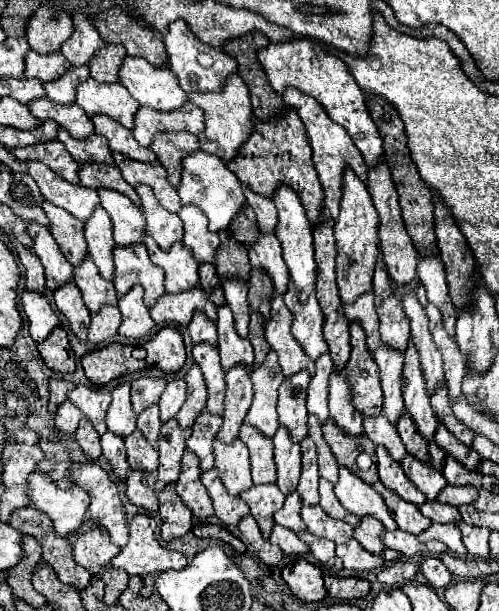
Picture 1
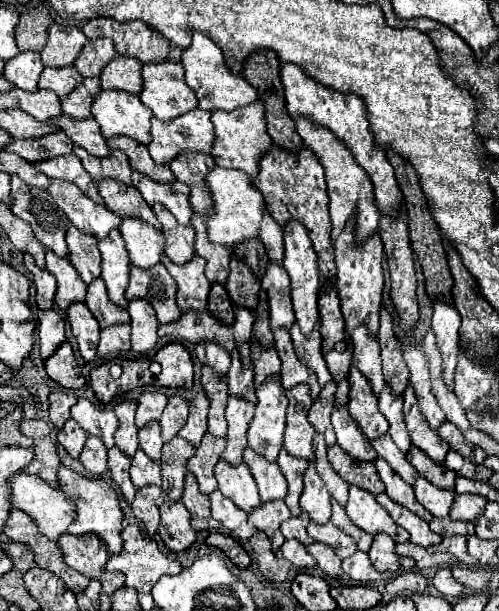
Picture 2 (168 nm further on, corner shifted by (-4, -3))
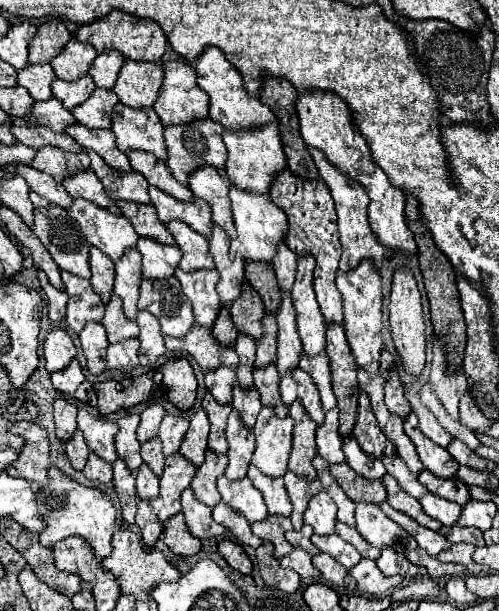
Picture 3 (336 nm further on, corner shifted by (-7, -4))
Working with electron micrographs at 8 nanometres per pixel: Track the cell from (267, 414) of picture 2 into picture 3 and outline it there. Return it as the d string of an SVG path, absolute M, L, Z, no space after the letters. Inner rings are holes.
M271 407L259 411L253 433L257 437L257 449L251 463L271 477L281 477L287 469L287 457L291 451L291 431L293 419L277 417Z

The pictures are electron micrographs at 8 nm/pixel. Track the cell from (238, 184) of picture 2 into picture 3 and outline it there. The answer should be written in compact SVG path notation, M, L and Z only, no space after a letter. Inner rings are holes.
M231 185L229 189L229 199L233 205L233 221L237 229L237 237L231 239L229 253L231 255L241 255L243 259L251 261L271 261L275 255L275 247L279 241L283 241L283 235L287 231L287 221L283 211L269 199L269 195L257 195L247 189L239 189Z

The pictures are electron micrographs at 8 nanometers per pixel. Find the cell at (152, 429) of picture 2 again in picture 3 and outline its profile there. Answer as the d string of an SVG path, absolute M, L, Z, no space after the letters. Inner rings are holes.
M153 437L141 445L141 457L151 467L155 475L163 473L163 451L161 451L161 439Z

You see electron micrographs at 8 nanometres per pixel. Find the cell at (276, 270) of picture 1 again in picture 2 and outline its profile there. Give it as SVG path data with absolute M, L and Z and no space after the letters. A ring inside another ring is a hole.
M268 264L268 270L262 278L262 288L268 294L270 328L276 330L278 326L284 326L290 330L294 324L294 310L290 300L290 278L286 270L278 264Z

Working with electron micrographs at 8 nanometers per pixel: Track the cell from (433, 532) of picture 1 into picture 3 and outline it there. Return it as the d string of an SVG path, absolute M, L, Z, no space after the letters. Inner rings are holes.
M455 543L455 545L451 545L447 551L441 551L441 553L437 555L437 559L439 559L439 561L461 563L461 565L467 567L469 575L479 575L479 573L483 571L483 567L473 561L473 557L471 557L473 551L475 551L475 545L471 545L471 543Z

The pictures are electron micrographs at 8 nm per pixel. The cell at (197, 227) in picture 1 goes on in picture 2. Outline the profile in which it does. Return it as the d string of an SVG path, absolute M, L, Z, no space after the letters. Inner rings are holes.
M194 214L192 216L192 226L196 230L196 254L206 258L206 278L214 284L224 284L228 280L228 270L230 270L230 258L232 258L232 250L228 250L226 246L214 244L208 240L206 234L206 226L204 226L204 216L202 214Z

